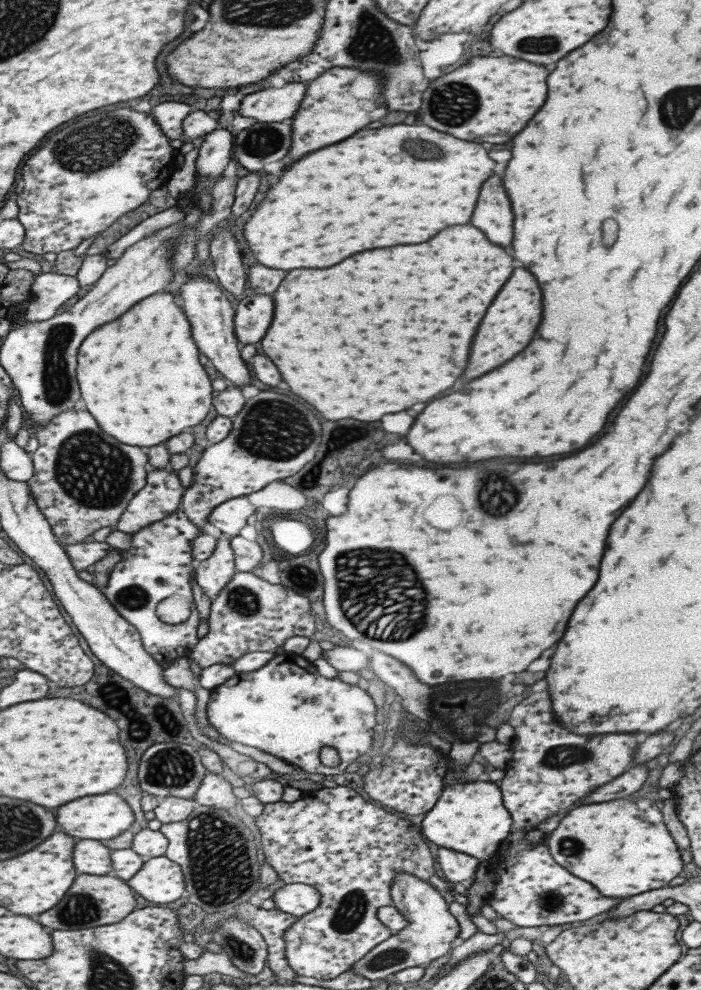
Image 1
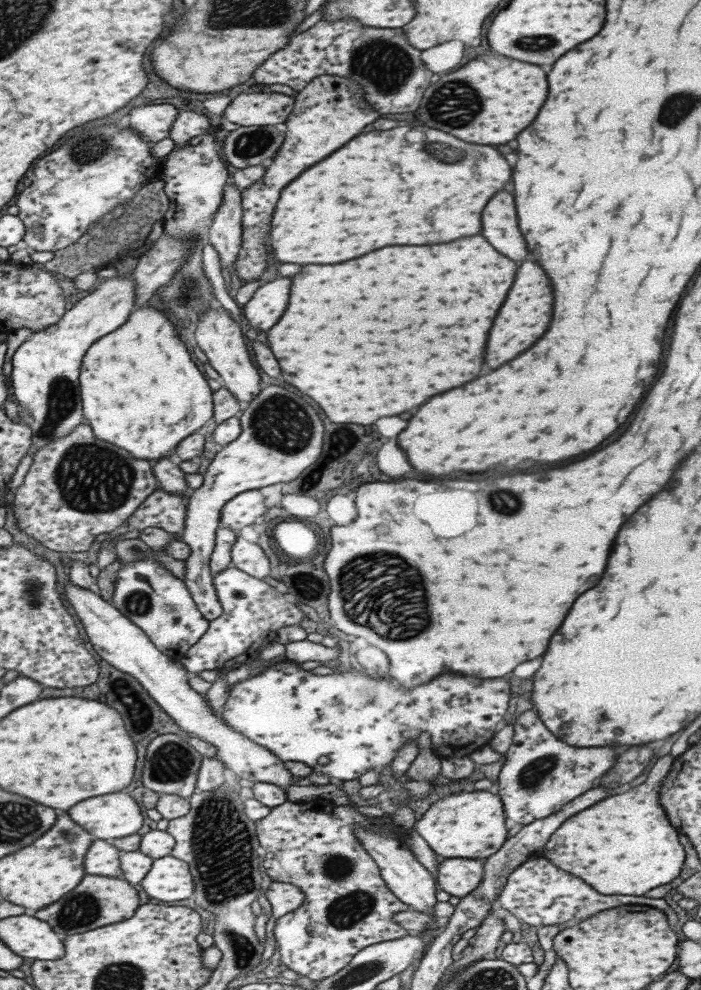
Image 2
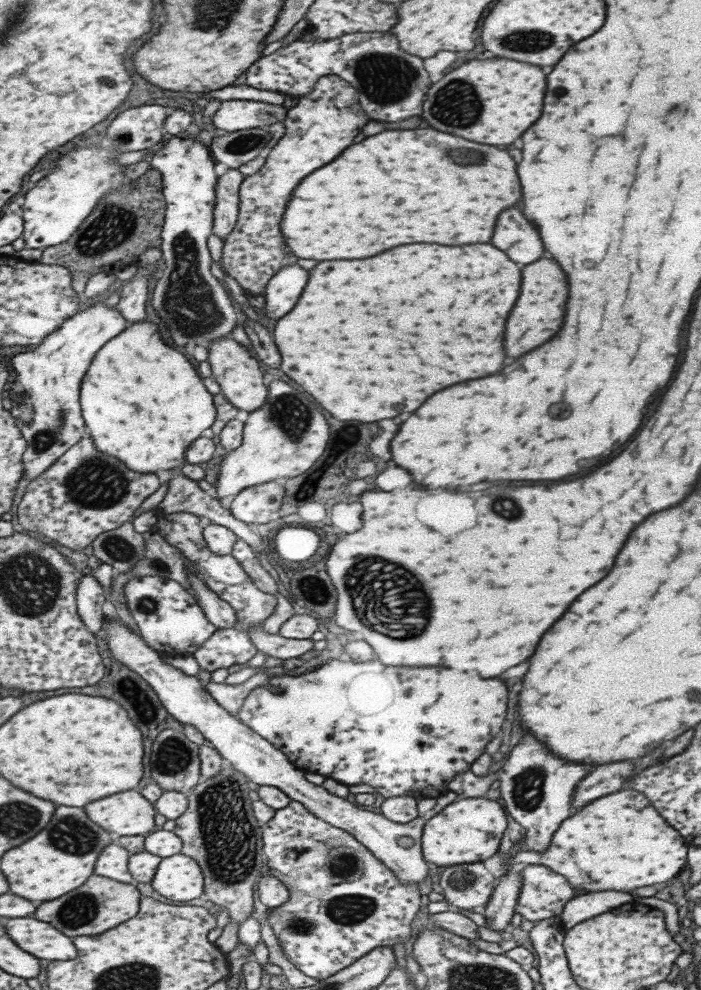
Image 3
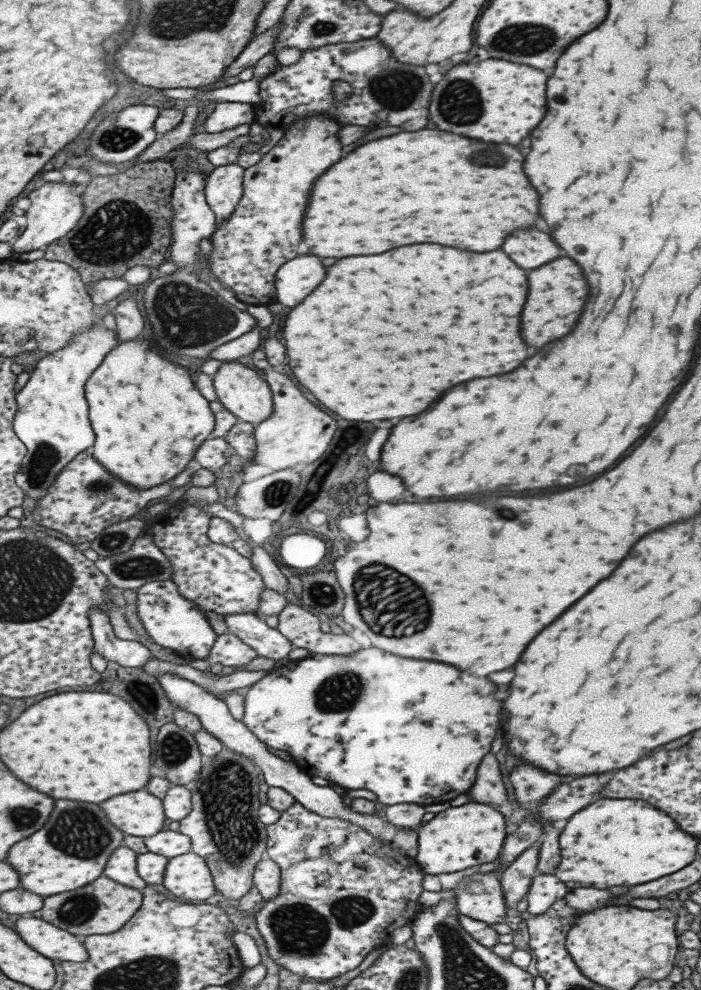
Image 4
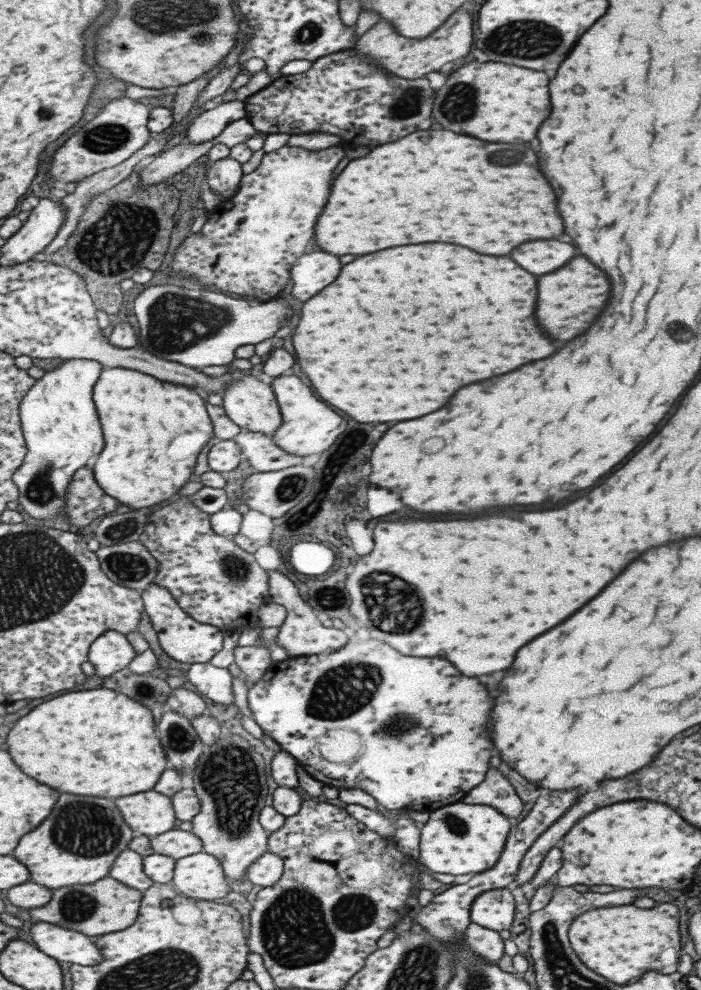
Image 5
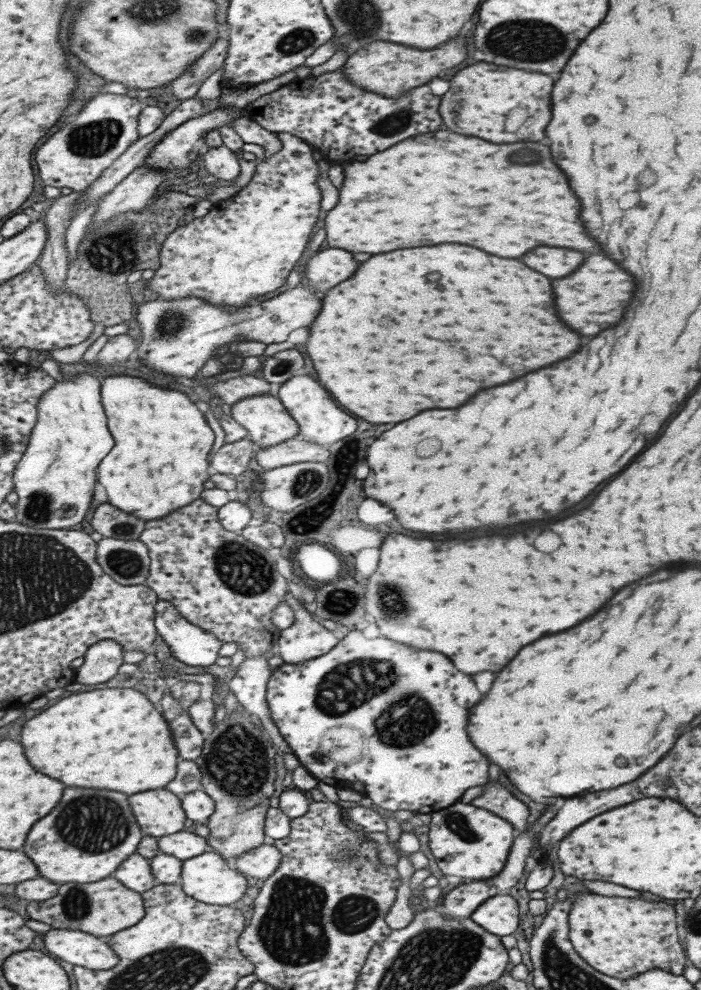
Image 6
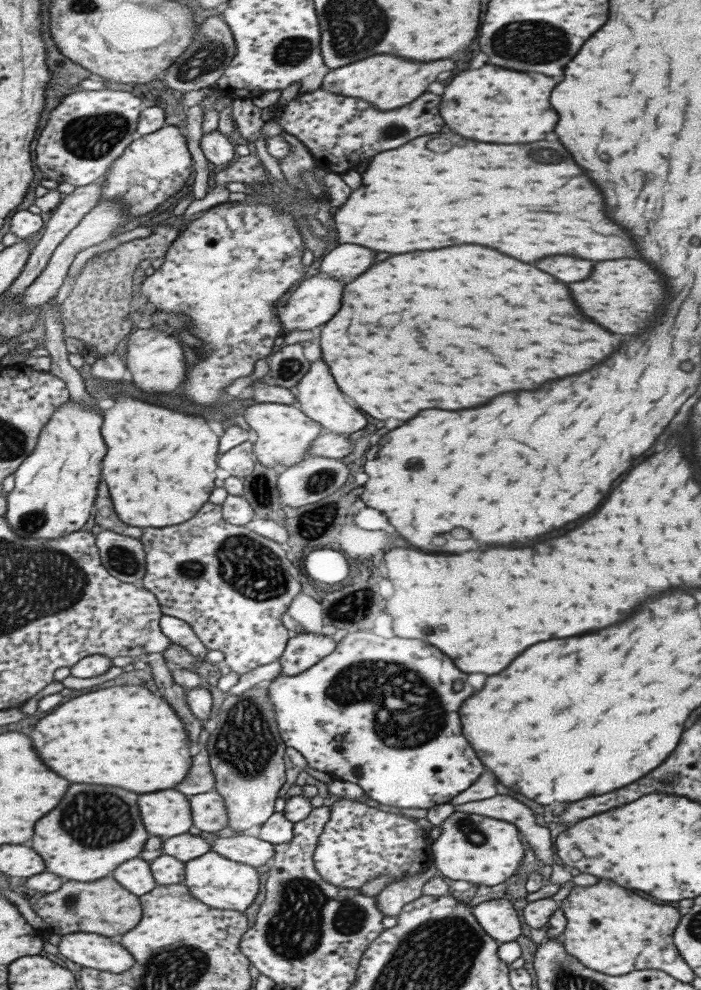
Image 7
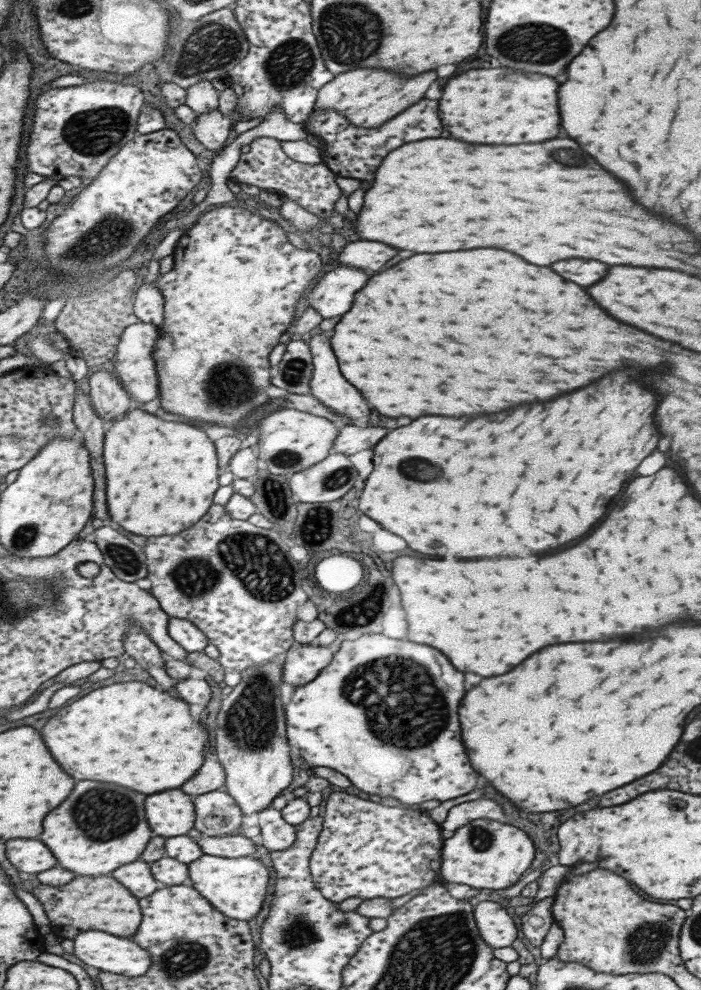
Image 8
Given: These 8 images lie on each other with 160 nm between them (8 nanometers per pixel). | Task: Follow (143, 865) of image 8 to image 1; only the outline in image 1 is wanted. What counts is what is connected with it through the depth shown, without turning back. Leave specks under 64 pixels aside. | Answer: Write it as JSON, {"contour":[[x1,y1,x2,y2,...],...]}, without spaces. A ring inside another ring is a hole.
{"contour":[[77,840,73,846,73,866,77,874,111,874,110,849,98,840]]}

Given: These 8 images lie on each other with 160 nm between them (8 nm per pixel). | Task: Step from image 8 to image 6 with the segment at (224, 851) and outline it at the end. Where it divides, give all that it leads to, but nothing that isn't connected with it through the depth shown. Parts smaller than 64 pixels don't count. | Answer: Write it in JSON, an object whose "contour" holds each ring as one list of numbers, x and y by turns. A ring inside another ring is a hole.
{"contour":[[260,844,235,859,234,868,247,878,265,880,277,870,280,852,273,846]]}

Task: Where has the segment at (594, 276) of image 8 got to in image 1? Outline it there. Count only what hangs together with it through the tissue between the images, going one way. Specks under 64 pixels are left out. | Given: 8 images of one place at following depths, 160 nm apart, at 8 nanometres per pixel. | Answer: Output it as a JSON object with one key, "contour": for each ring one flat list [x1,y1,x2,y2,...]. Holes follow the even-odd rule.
{"contour":[[491,174,477,196,475,210,471,214,471,226,481,228,489,242,497,246,507,246,511,242,511,208,509,200,499,184,497,174]]}

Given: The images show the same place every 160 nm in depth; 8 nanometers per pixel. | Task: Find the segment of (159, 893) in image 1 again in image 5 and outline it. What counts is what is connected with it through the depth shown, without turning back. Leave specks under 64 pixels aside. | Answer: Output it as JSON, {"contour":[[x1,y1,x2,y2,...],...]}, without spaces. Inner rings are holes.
{"contour":[[203,851,174,860,169,883,179,896,195,901,217,900,230,890,219,861]]}

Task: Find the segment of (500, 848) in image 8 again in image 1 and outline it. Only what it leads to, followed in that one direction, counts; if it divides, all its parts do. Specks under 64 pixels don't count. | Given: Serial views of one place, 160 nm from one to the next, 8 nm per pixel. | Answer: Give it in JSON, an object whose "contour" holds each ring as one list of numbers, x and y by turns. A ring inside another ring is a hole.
{"contour":[[483,776,477,781,455,781,441,791,418,828,431,844,462,852,480,861,489,859,504,842,513,825,511,815,502,804,502,794,497,783]]}

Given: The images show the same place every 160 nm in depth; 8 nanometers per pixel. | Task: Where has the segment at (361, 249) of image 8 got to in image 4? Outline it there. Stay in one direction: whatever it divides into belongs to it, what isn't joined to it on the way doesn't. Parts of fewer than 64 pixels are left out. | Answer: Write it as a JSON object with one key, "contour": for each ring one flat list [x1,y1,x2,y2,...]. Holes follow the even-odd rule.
{"contour":[[297,256,281,264,274,275,274,301,293,308,323,280,325,268,317,256]]}

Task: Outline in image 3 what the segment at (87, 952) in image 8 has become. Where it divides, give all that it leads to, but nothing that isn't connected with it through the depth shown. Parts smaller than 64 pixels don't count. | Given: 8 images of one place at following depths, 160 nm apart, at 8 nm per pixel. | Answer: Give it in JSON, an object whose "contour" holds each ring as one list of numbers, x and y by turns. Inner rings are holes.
{"contour":[[21,917,8,919,4,928,21,949,38,959,52,962,75,958,76,948,71,937,61,934,50,924]]}

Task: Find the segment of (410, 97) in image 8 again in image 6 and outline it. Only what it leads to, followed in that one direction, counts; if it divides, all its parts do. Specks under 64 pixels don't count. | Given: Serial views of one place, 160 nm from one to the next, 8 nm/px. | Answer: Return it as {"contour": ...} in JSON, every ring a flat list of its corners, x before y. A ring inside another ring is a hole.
{"contour":[[457,38,447,40,445,44,439,44,433,50,405,48,401,44,389,44,383,40,375,40,367,44,365,48,355,50,340,69,345,78,363,90,376,92,383,98,398,98,405,90,412,90,419,84,429,82,441,70,451,68,459,64,461,60,465,60,465,46,457,46]]}

